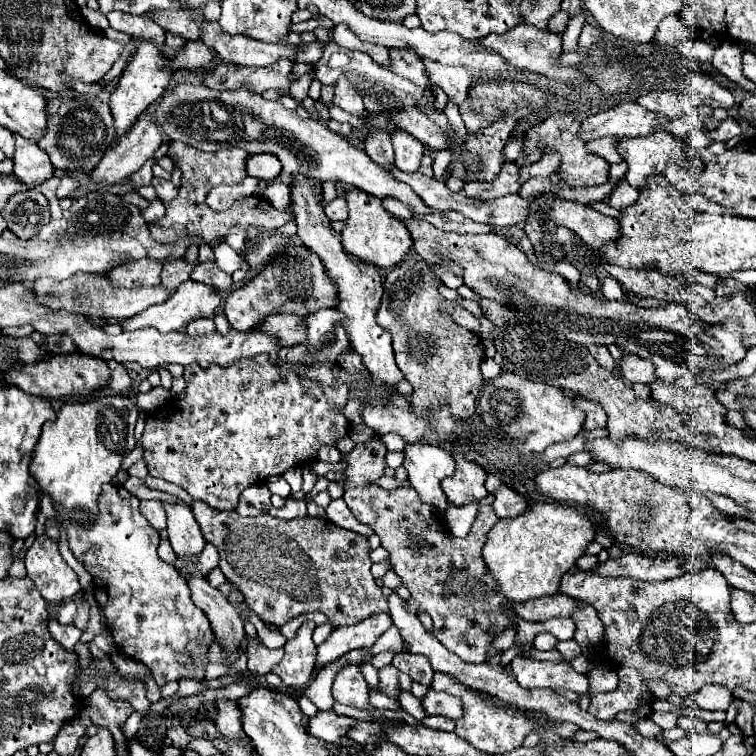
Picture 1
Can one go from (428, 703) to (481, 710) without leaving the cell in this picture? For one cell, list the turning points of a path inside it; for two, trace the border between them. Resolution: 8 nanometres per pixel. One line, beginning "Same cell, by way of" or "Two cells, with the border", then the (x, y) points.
Two cells, with the border (430, 688), (440, 692), (452, 693), (453, 695), (459, 696), (462, 699), (465, 714), (462, 716), (462, 718), (455, 720)

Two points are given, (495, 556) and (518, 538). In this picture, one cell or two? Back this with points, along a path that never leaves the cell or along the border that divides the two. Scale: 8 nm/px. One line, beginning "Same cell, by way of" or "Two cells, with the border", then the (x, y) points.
Same cell, by way of (508, 551)

